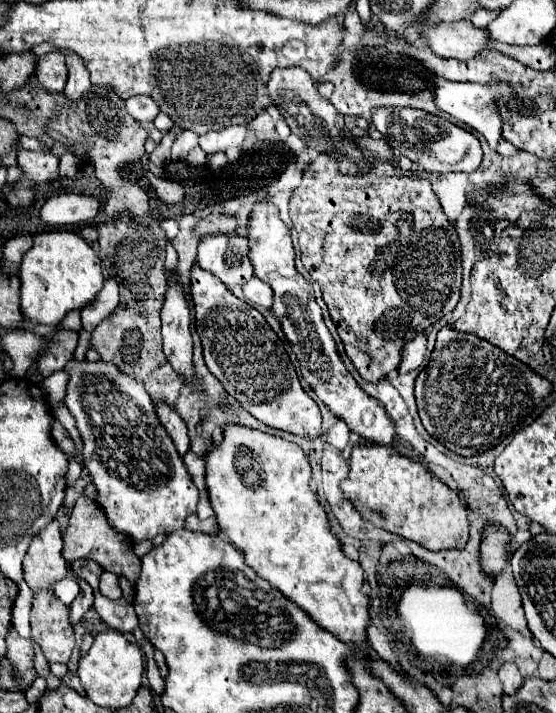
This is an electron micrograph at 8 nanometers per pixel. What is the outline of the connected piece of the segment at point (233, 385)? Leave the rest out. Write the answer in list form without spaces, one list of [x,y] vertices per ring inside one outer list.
[[[196,263],[190,269],[190,295],[192,295],[194,311],[196,311],[196,333],[202,341],[206,365],[210,373],[220,379],[224,389],[228,389],[228,393],[232,393],[232,397],[236,397],[236,401],[240,401],[240,405],[248,409],[248,413],[252,413],[258,421],[266,423],[268,427],[276,427],[276,429],[282,429],[282,431],[288,431],[306,439],[314,439],[322,435],[320,409],[314,403],[314,399],[310,399],[304,393],[296,377],[294,365],[284,349],[284,343],[278,339],[278,335],[272,331],[266,319],[252,305],[234,297],[234,293],[218,277],[212,277],[212,273],[208,273]]]

